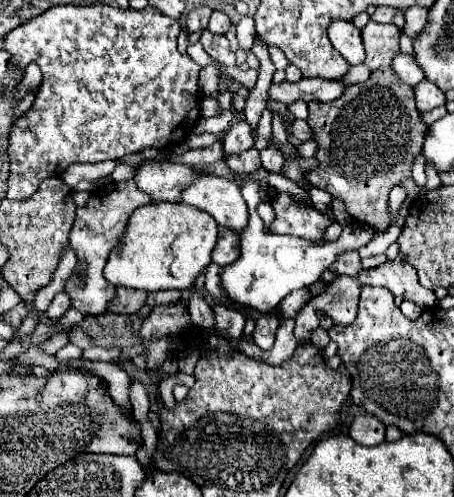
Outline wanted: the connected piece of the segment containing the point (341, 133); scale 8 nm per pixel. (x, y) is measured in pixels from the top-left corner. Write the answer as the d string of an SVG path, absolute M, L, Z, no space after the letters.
M380 67L372 73L366 83L350 85L344 91L340 101L332 101L332 105L320 105L318 101L308 105L306 123L312 129L312 137L318 143L316 159L318 167L308 171L304 177L310 185L328 191L332 197L340 199L346 205L348 215L362 225L370 225L376 231L386 231L388 217L388 193L396 183L402 183L412 173L412 161L418 153L422 153L422 143L426 137L426 125L420 119L420 113L414 103L414 89L406 85L390 67Z

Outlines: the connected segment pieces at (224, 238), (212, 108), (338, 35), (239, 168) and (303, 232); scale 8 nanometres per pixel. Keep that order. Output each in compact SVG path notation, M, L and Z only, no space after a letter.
M220 227L218 245L216 245L214 253L212 253L212 261L218 263L220 267L226 267L232 261L236 261L238 255L240 255L240 235L230 231L230 229Z
M204 97L202 99L202 117L216 117L222 113L222 107L218 105L216 97Z
M332 21L328 27L330 41L334 49L350 63L350 65L360 65L364 63L364 45L362 45L362 35L360 29L354 27L348 21Z
M254 147L248 149L248 151L244 151L244 153L240 153L240 155L236 155L236 157L228 157L228 159L226 159L226 165L228 165L232 171L240 173L240 175L250 175L250 173L254 173L256 169L262 167L258 149L254 149Z
M278 193L272 201L276 219L270 227L272 233L288 233L308 241L318 241L324 229L332 223L330 217L318 213L314 207L304 207L292 201L286 193Z

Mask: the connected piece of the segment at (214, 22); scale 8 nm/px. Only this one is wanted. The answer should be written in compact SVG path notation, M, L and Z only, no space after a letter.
M214 9L212 15L210 15L210 21L208 21L206 29L212 31L212 33L218 33L218 35L224 35L230 29L230 17L226 13Z

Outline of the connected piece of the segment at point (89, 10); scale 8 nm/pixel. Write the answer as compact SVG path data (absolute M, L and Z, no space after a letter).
M94 3L94 5L56 5L50 7L48 11L44 11L42 15L34 17L32 21L16 27L14 31L8 33L6 37L6 49L10 51L10 63L12 65L20 65L26 67L28 63L38 63L42 69L42 83L36 95L36 101L32 105L30 111L26 111L22 117L16 119L14 129L10 133L10 147L8 147L8 155L10 155L10 175L8 175L8 193L6 197L12 201L24 201L28 199L32 193L36 193L38 185L42 179L46 177L58 177L62 175L68 165L82 161L82 163L98 163L98 161L106 161L106 159L122 159L130 153L138 153L140 149L146 147L168 147L168 145L176 145L180 143L196 125L196 121L200 119L200 89L198 89L198 75L200 75L200 65L196 65L190 55L182 55L176 49L176 37L180 33L180 23L172 17L162 15L156 7L148 5L142 11L134 11L134 9L120 9L120 7L112 7L106 3Z

